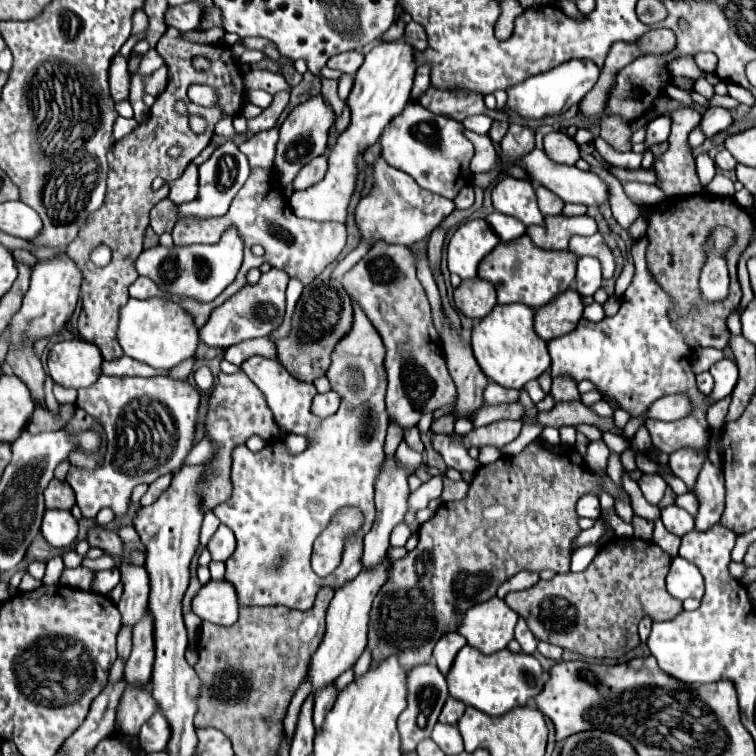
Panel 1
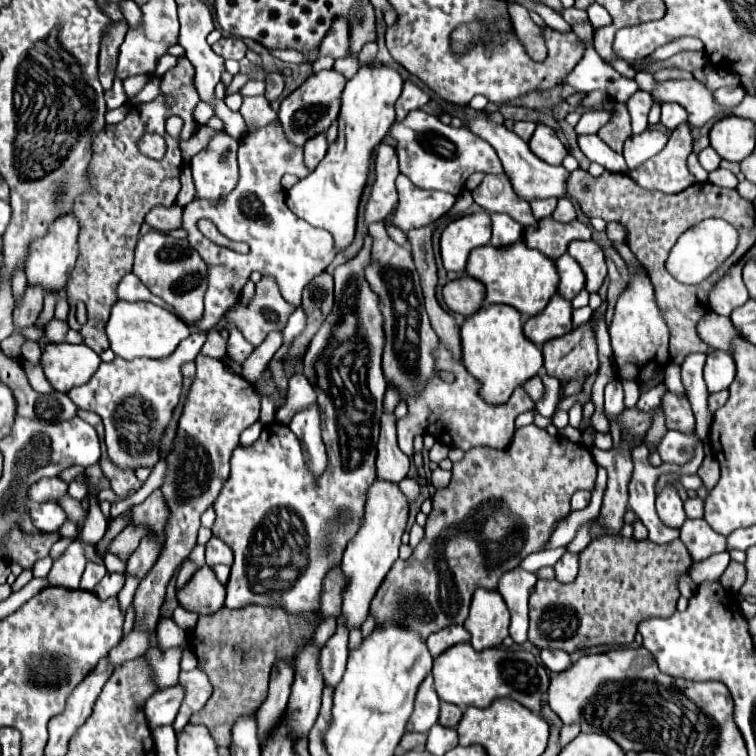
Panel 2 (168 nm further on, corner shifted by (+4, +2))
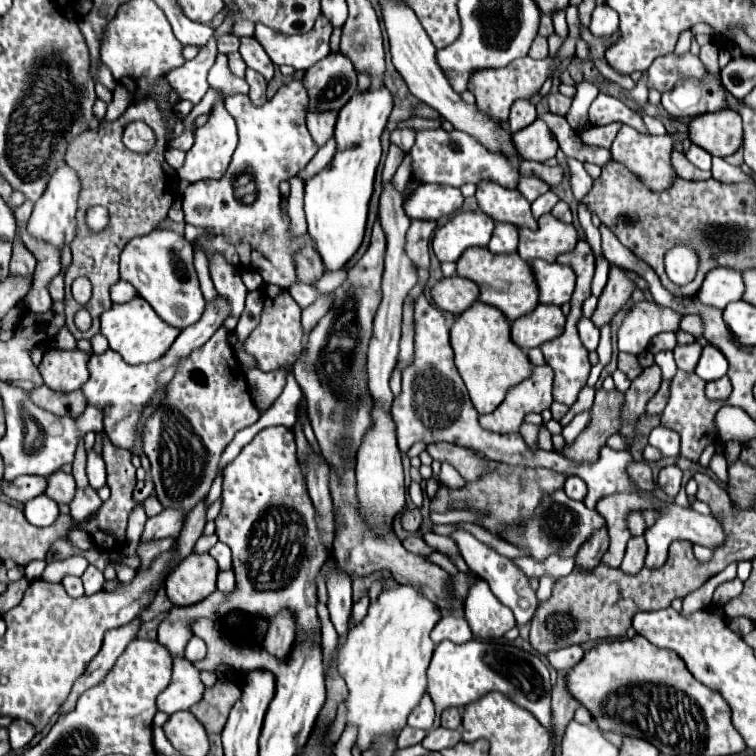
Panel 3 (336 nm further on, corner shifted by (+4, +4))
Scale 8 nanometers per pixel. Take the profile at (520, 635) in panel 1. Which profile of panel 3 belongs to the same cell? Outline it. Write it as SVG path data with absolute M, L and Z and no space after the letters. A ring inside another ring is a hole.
M459 530L459 532L455 532L451 538L453 538L455 544L459 546L461 556L465 558L467 566L469 566L479 578L483 578L483 580L491 586L491 592L499 598L501 604L505 604L507 608L511 608L511 612L515 614L517 624L519 624L519 626L527 624L527 622L531 620L535 608L537 608L537 596L535 596L535 590L533 590L531 584L529 584L529 578L515 566L515 562L513 562L511 558L505 558L505 556L497 554L493 548L481 544L481 542L479 542L473 534L469 534L469 532Z

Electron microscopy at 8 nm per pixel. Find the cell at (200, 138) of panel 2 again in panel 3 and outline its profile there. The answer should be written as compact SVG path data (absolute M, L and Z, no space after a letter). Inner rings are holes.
M169 148L167 154L165 154L165 158L167 158L169 166L175 168L175 170L179 170L185 164L185 152L183 150L177 150L177 148Z

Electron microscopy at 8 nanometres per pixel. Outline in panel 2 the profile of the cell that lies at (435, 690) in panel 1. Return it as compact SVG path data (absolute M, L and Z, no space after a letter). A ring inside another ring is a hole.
M429 674L419 686L415 698L415 710L413 716L409 718L407 730L429 732L429 728L437 724L437 718L439 718L439 696L433 690L433 676Z

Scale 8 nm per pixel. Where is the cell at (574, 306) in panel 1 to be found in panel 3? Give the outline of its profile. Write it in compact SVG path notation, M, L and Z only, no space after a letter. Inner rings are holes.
M539 304L531 314L517 318L511 324L511 338L519 348L529 350L555 340L563 334L565 314L555 304Z

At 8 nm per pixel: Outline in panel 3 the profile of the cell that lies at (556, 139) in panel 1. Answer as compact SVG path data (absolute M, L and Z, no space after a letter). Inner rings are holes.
M539 118L531 126L523 128L521 132L515 132L513 142L521 158L535 160L535 162L545 162L553 158L559 150L555 136L547 128L547 124Z

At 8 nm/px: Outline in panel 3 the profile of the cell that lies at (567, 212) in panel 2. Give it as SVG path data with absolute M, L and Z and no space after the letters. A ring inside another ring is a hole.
M563 200L555 204L555 208L551 210L551 214L553 214L555 218L559 218L561 222L571 222L571 210L569 210L569 204L563 202Z

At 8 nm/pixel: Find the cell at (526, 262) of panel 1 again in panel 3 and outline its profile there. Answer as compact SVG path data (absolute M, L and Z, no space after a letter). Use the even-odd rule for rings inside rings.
M467 248L457 260L457 274L473 280L481 290L479 300L499 308L511 322L539 306L539 286L535 284L533 268L529 262L523 262L519 252L493 254L489 248Z

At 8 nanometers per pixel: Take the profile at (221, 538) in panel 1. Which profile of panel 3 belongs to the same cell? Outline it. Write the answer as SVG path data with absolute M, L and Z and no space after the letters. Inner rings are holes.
M217 542L217 544L209 550L209 554L217 560L219 570L229 570L229 568L231 568L231 550L227 548L227 544Z

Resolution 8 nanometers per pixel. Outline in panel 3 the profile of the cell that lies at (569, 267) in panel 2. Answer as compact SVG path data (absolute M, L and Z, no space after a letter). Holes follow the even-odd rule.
M531 260L531 268L535 268L535 280L539 284L539 302L541 304L565 304L571 300L573 290L575 290L575 272L571 266L559 264L559 262L545 262L545 260Z

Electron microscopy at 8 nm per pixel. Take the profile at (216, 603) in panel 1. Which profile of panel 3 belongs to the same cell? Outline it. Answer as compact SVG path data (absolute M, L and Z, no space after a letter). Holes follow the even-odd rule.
M209 554L187 556L165 580L165 590L173 606L185 608L203 602L217 586L217 564Z

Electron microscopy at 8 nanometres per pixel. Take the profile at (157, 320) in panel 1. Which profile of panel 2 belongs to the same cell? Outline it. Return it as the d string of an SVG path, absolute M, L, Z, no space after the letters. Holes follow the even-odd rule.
M115 302L111 308L111 316L105 326L107 338L109 338L109 348L125 358L125 360L135 360L135 358L165 358L169 356L181 340L185 340L191 334L191 328L181 322L173 312L155 306L151 302Z

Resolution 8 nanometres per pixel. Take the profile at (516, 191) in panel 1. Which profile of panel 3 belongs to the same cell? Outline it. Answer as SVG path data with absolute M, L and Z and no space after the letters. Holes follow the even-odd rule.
M481 180L475 194L479 208L495 222L511 222L519 228L537 228L537 220L531 216L531 204L519 190L503 188L495 182Z

